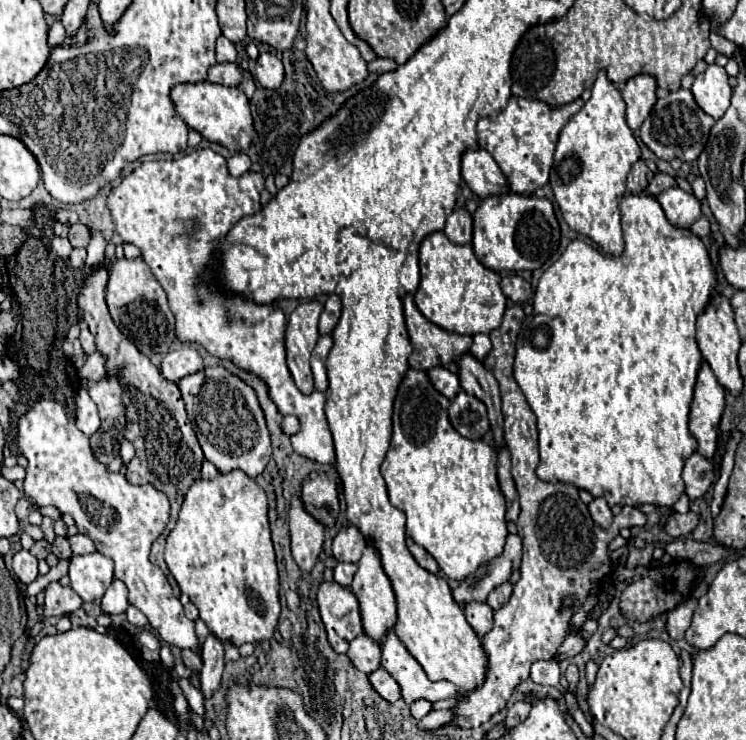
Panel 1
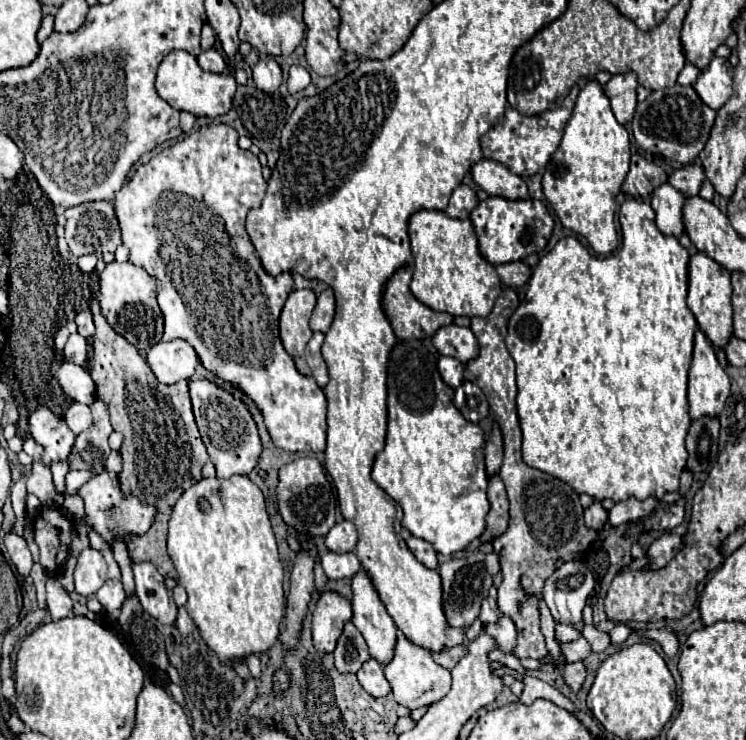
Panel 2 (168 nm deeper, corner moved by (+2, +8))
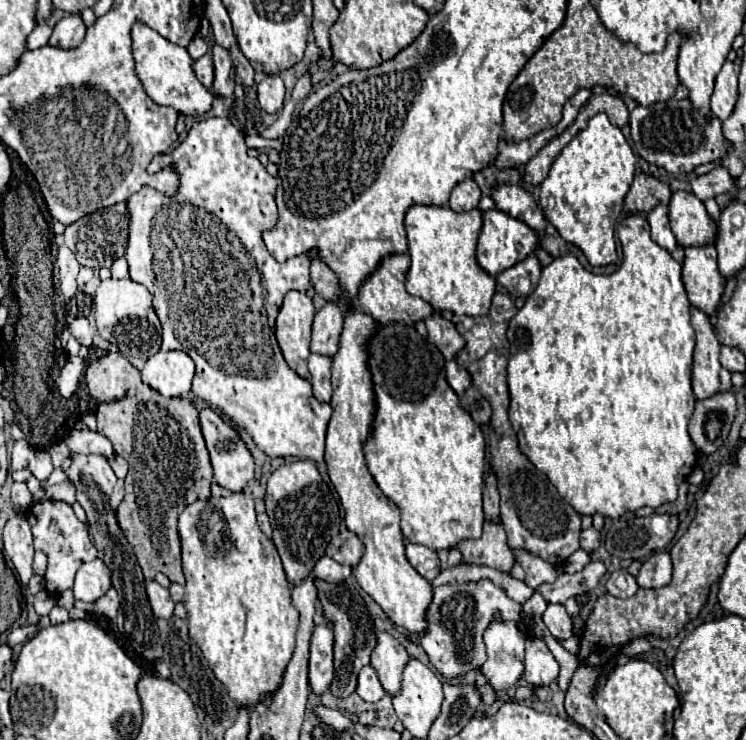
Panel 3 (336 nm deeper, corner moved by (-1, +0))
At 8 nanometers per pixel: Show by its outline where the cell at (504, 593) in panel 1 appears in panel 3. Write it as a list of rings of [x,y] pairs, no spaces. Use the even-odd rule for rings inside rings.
[[[496,614],[494,622],[490,622],[490,626],[484,630],[484,644],[486,644],[488,658],[482,664],[482,672],[488,678],[490,686],[498,692],[498,702],[494,702],[485,710],[485,716],[492,716],[499,710],[500,704],[504,700],[504,690],[520,680],[520,676],[524,672],[524,642],[526,642],[526,638],[528,638],[528,632],[522,622],[506,622],[500,618],[500,614]]]

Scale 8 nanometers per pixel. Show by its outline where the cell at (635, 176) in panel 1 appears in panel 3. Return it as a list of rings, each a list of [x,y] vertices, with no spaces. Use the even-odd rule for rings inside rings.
[[[638,174],[624,198],[624,210],[626,212],[650,212],[656,208],[660,202],[670,202],[670,186],[664,184],[662,180],[648,176],[648,174]]]

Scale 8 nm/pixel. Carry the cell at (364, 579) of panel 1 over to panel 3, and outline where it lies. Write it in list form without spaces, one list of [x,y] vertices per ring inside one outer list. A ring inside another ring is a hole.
[[[376,632],[376,648],[372,650],[370,658],[384,690],[390,696],[398,694],[402,682],[402,670],[410,660],[406,648],[388,632]]]

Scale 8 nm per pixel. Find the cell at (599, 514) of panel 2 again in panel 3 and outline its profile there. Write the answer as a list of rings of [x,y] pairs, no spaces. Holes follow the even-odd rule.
[[[594,526],[582,530],[582,534],[580,534],[580,546],[582,546],[582,550],[586,550],[586,552],[596,550],[596,548],[600,546],[600,532],[598,532]]]

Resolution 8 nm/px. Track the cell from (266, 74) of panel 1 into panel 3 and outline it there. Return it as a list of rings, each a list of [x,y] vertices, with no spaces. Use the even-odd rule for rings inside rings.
[[[270,74],[266,76],[258,86],[258,102],[262,106],[262,110],[274,114],[282,108],[284,102],[284,82],[278,74]]]

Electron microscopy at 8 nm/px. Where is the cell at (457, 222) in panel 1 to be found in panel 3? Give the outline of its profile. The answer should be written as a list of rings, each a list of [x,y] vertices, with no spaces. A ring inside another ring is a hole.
[[[472,178],[460,182],[450,194],[450,208],[454,212],[468,212],[480,202],[480,188]]]

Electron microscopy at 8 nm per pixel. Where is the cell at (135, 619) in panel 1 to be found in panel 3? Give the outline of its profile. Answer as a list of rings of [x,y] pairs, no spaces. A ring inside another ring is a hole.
[[[118,480],[118,484],[114,486],[114,490],[110,494],[110,510],[112,512],[116,512],[116,508],[120,506],[122,498],[124,498],[124,480]]]

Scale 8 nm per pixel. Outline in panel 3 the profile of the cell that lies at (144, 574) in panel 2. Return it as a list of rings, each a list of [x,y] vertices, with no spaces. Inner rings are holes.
[[[148,582],[146,592],[148,592],[148,600],[150,600],[154,616],[168,620],[174,612],[174,602],[172,602],[168,590],[162,588],[158,582]]]

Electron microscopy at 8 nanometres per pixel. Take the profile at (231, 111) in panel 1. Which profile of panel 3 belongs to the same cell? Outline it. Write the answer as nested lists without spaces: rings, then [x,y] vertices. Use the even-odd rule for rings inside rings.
[[[136,24],[132,30],[132,52],[136,60],[136,72],[138,78],[146,90],[146,94],[160,106],[170,106],[178,110],[184,116],[200,116],[206,114],[212,108],[212,102],[216,94],[202,86],[194,74],[194,60],[186,52],[186,48],[180,48],[166,38],[162,38],[158,32],[154,32],[148,26]]]

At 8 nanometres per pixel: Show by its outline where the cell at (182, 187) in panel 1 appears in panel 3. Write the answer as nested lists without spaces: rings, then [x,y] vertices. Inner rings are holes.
[[[208,118],[208,120],[196,122],[192,126],[192,130],[188,132],[188,138],[182,144],[178,144],[172,152],[158,154],[152,160],[152,164],[148,166],[148,174],[156,174],[164,168],[174,168],[174,172],[178,176],[180,186],[178,186],[178,192],[174,196],[164,196],[150,186],[142,186],[142,190],[132,194],[126,202],[128,204],[128,214],[130,214],[130,238],[128,238],[128,246],[126,246],[126,260],[128,260],[128,266],[130,266],[130,278],[134,282],[144,284],[152,294],[154,310],[156,310],[156,314],[160,318],[160,324],[162,324],[162,350],[182,350],[194,360],[196,376],[194,376],[192,392],[196,396],[204,398],[212,408],[218,408],[220,412],[224,412],[232,420],[236,420],[238,426],[242,426],[254,438],[254,442],[258,444],[258,448],[262,452],[266,452],[272,458],[308,458],[312,462],[324,460],[324,438],[326,438],[326,426],[328,426],[328,420],[330,420],[330,414],[332,414],[332,406],[326,404],[326,402],[318,402],[312,394],[310,382],[300,378],[286,364],[286,360],[282,356],[282,350],[276,342],[276,334],[274,334],[276,316],[280,312],[284,296],[290,290],[306,292],[308,286],[310,286],[310,258],[296,256],[296,258],[286,260],[284,264],[278,264],[268,254],[268,250],[262,242],[262,230],[272,228],[278,220],[278,210],[276,210],[276,202],[274,202],[276,178],[266,172],[266,168],[260,164],[258,158],[248,156],[248,148],[244,144],[244,134],[240,130],[236,130],[228,118]],[[250,262],[254,262],[254,270],[258,270],[258,286],[262,286],[262,306],[258,306],[258,310],[254,310],[254,298],[250,298]]]

